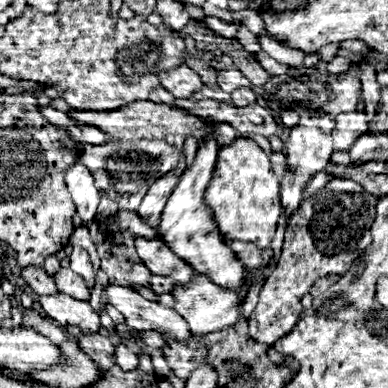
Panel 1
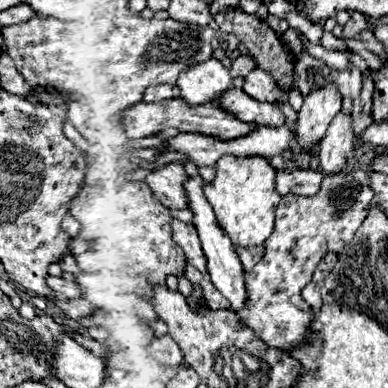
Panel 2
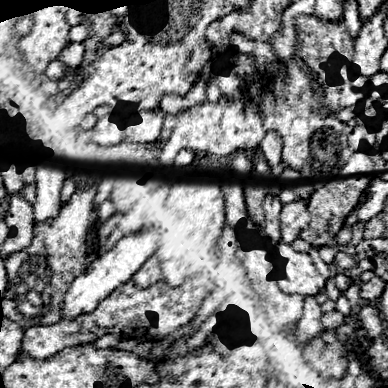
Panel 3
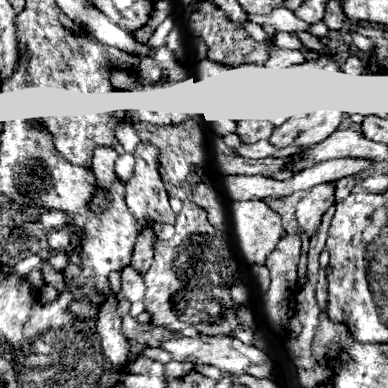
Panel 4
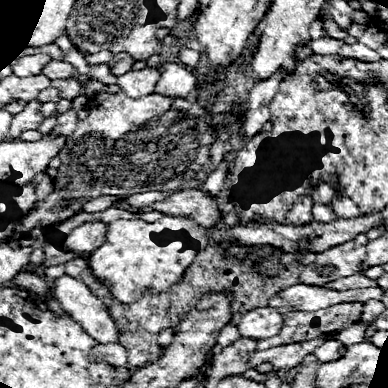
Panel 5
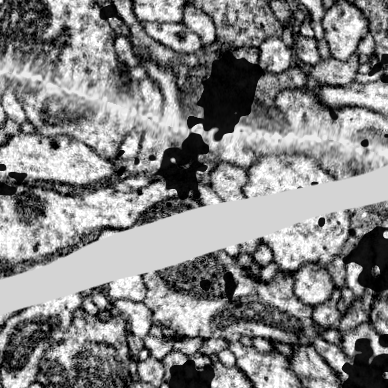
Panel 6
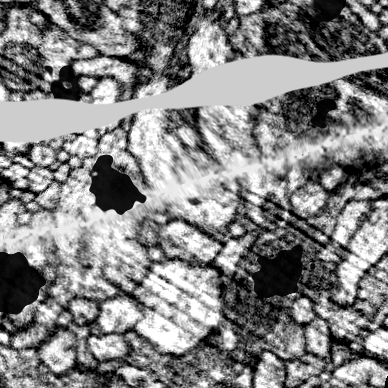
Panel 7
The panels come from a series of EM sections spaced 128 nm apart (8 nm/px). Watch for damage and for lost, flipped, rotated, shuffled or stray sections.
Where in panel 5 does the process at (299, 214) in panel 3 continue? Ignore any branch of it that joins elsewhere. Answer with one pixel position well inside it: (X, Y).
(233, 360)

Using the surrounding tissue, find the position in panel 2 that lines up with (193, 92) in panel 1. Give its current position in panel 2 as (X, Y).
(202, 92)

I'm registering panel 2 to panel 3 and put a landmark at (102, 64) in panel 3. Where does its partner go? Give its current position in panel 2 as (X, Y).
(19, 262)

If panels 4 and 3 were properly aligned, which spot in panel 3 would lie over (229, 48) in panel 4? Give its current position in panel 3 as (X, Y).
(327, 212)

